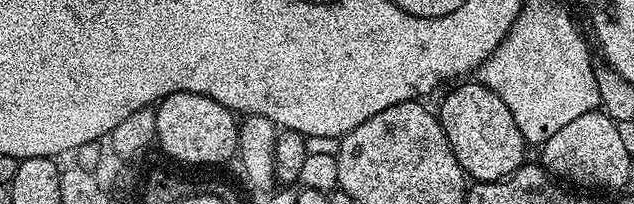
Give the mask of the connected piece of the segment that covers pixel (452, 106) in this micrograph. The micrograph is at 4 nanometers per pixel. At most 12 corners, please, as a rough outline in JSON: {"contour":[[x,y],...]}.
{"contour":[[458,86],[444,135],[467,178],[504,181],[526,140],[496,91]]}

